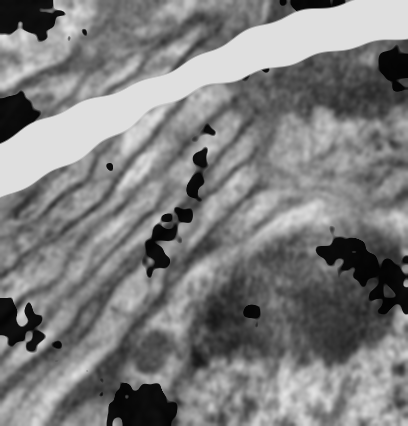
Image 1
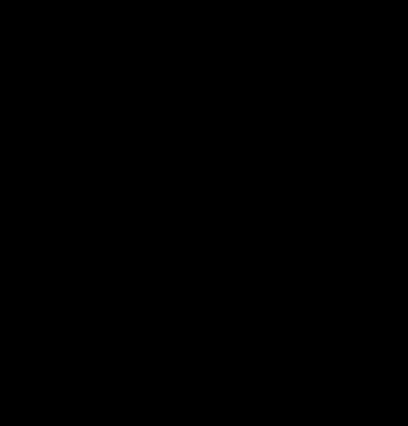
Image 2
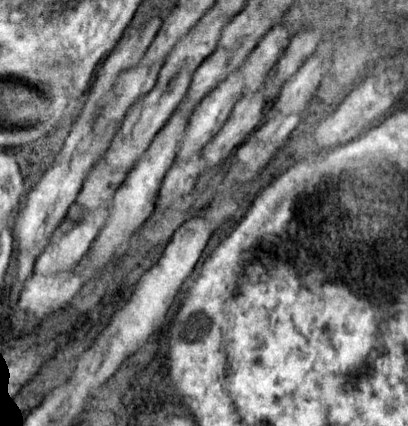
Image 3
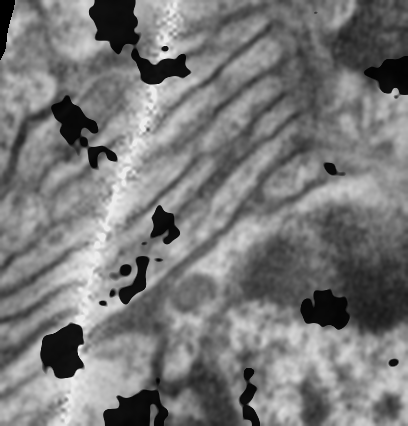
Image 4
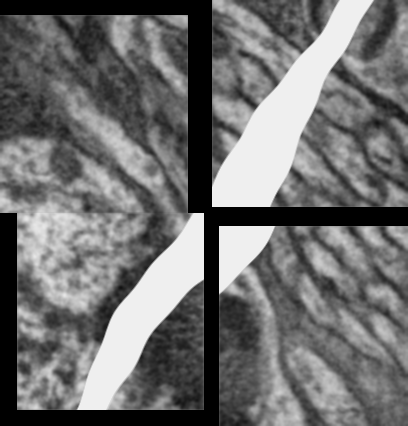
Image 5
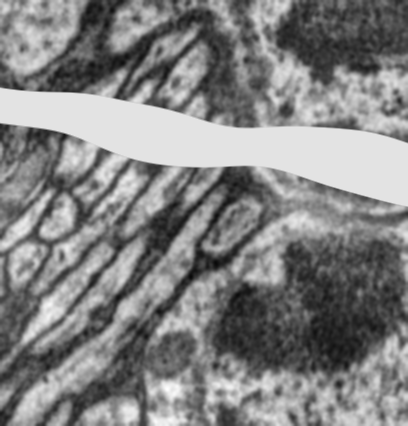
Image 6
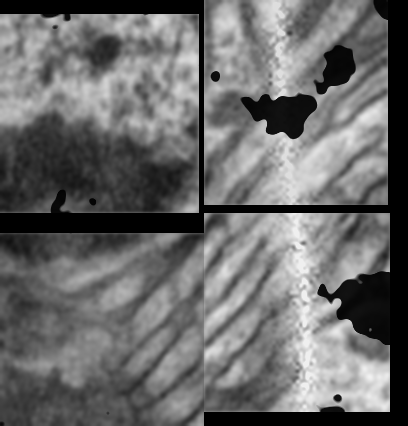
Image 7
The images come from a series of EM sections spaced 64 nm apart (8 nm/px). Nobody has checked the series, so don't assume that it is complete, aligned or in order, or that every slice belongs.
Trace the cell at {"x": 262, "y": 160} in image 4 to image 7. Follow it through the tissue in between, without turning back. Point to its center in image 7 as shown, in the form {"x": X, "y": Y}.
{"x": 152, "y": 311}

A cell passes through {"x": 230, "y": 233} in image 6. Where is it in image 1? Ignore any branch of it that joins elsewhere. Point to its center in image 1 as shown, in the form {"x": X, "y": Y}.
{"x": 260, "y": 205}

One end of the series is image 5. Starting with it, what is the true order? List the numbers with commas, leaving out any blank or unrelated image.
5, 3, 7, 1, 4, 6

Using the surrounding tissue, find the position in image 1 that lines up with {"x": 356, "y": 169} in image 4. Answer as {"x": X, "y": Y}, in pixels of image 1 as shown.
{"x": 301, "y": 202}

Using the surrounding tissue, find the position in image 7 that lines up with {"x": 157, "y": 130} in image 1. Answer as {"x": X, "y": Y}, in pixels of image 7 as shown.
{"x": 222, "y": 327}

